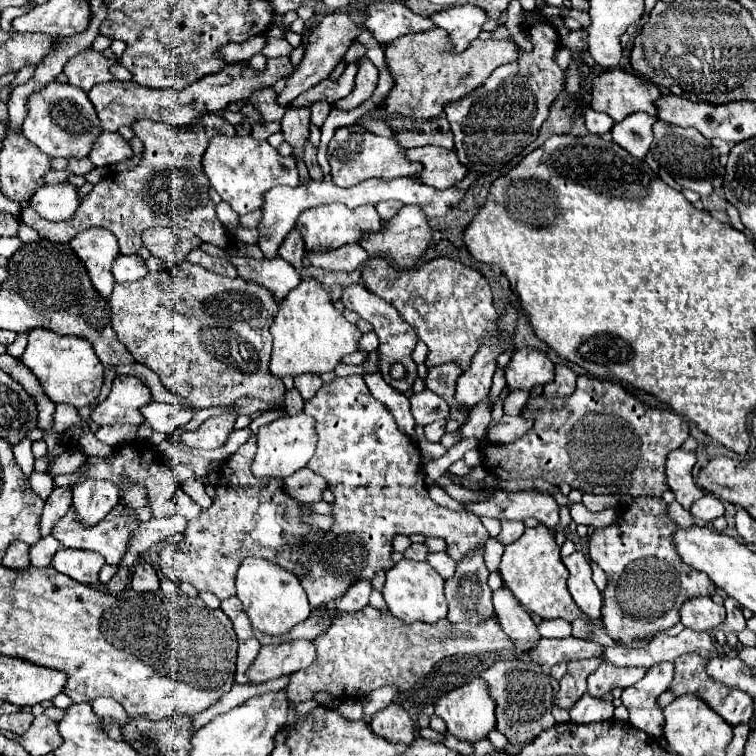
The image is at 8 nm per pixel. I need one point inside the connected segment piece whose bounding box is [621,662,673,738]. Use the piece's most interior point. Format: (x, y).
(644, 714)

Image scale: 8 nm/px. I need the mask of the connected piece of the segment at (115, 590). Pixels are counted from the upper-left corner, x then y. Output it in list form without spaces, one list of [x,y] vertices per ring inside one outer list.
[[[119,566],[117,574],[109,580],[107,588],[109,588],[111,594],[119,594],[121,590],[127,588],[127,584],[129,584],[129,568],[127,566]]]

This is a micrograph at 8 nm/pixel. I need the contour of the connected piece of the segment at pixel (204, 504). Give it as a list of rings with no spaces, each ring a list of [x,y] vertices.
[[[197,476],[189,478],[189,480],[183,484],[183,488],[185,488],[185,492],[187,492],[189,496],[193,496],[193,500],[195,500],[201,508],[209,508],[209,506],[211,506],[213,500],[207,496],[207,492],[205,492],[205,482],[203,482],[201,478],[197,478]]]

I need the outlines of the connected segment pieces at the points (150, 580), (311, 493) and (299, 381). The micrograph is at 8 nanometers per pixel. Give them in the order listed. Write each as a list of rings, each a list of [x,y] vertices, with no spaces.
[[[139,556],[139,564],[133,568],[131,588],[137,592],[151,592],[159,590],[159,578],[155,568],[145,560],[145,556]]]
[[[309,468],[297,470],[297,474],[285,478],[283,482],[285,482],[287,492],[293,498],[297,498],[299,502],[305,502],[305,504],[319,502],[321,500],[321,494],[329,488],[327,482],[325,482],[325,478],[321,478],[319,474],[315,474]]]
[[[303,374],[301,378],[295,378],[295,388],[303,396],[303,400],[313,398],[317,394],[317,390],[321,390],[321,386],[323,386],[323,380],[313,374]]]

